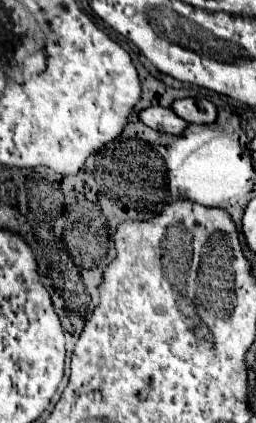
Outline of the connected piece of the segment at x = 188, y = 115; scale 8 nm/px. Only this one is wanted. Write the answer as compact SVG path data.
M175 99L171 109L187 123L213 123L217 119L217 109L207 99Z

